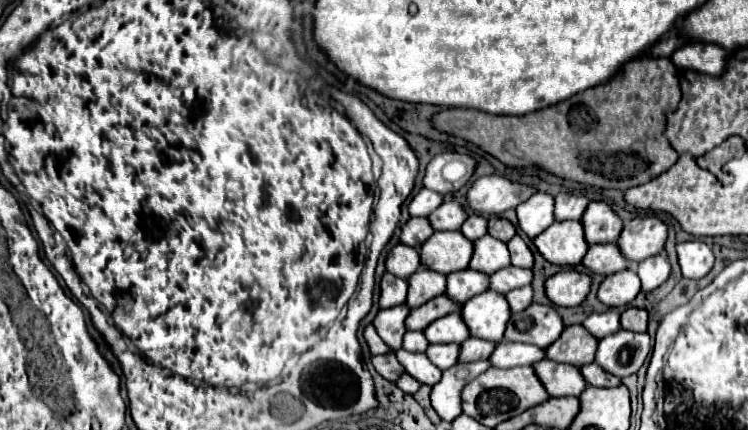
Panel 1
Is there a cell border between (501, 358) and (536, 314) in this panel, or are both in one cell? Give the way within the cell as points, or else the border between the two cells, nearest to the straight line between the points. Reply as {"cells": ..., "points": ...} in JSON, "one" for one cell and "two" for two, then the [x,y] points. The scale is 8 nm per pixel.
{"cells":"two","points":[[504,340],[510,342],[521,342],[524,344],[536,345],[536,348],[546,350]]}

